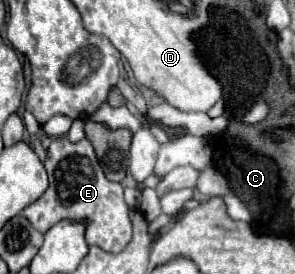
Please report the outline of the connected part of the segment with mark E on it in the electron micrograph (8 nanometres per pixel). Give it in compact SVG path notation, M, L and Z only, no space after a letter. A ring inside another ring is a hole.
M63 136L63 138L55 138L55 140L51 142L49 150L47 150L45 170L47 170L47 174L49 174L49 188L45 190L45 194L43 194L39 200L35 200L33 204L29 204L29 206L25 208L25 212L21 212L21 214L25 214L25 216L27 216L27 220L29 220L29 222L39 230L39 232L47 232L53 224L57 224L57 222L59 222L59 220L63 220L63 218L87 218L87 220L89 220L89 226L87 226L87 244L89 244L89 246L99 246L101 250L111 252L111 254L119 254L119 252L123 252L123 250L125 250L125 246L127 246L127 244L131 242L131 238L133 238L131 220L129 220L129 206L127 206L127 204L125 204L125 200L123 200L123 188L121 188L121 184L117 184L117 182L109 182L109 180L105 178L105 174L103 174L103 170L101 170L101 166L99 166L99 160L97 160L97 156L95 156L95 150L93 150L91 142L89 142L87 138L83 138L83 140L79 140L79 142L69 142L65 136Z

